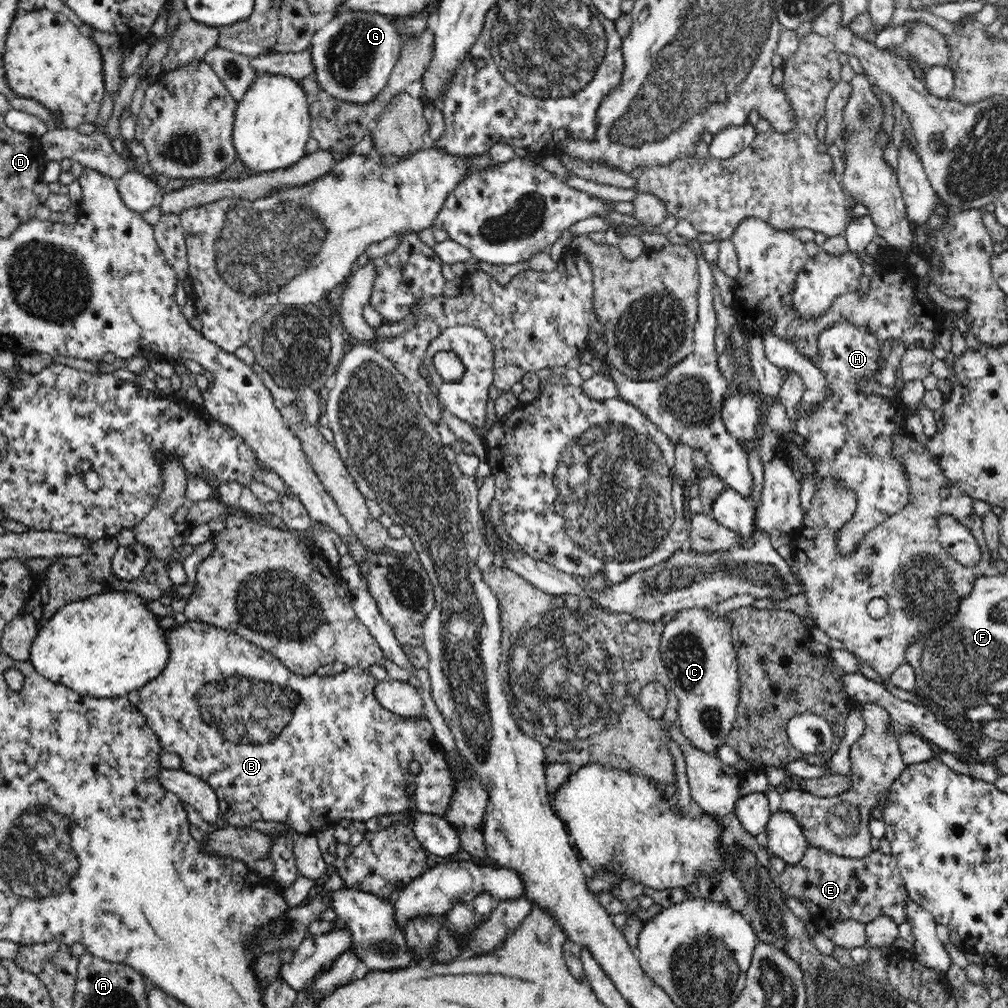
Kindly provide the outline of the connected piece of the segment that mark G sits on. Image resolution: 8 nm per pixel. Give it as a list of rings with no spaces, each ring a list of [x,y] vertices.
[[[352,9],[338,13],[311,40],[310,54],[321,90],[331,97],[366,104],[386,86],[403,46],[392,18],[378,12]]]

